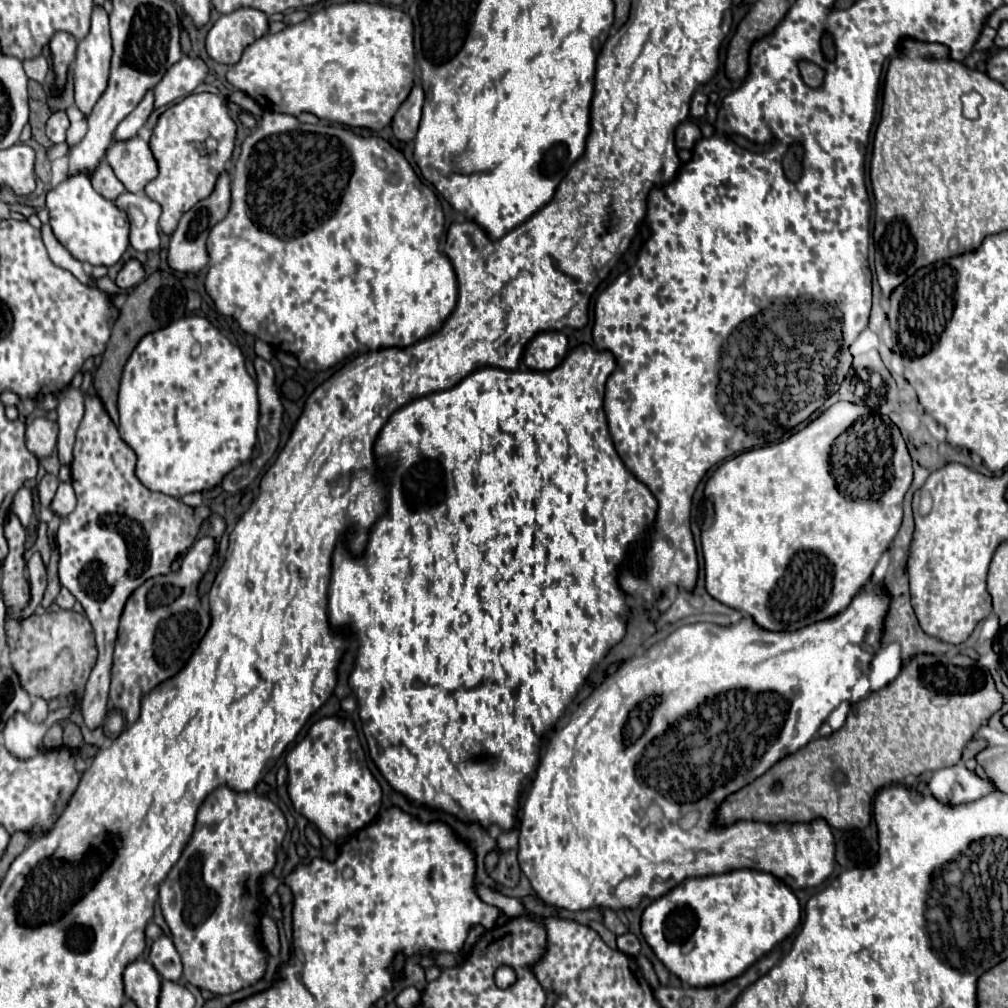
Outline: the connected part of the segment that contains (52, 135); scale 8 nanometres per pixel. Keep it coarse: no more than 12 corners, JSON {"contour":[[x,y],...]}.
{"contour":[[55,111],[47,119],[47,137],[63,143],[69,119],[65,111]]}

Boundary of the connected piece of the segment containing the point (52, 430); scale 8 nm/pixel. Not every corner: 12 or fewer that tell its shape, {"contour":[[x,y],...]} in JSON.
{"contour":[[47,417],[27,423],[25,445],[37,459],[49,457],[59,427]]}

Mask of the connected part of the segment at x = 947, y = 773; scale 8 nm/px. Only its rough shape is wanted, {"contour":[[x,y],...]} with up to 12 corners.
{"contour":[[963,763],[935,771],[927,787],[947,805],[995,789]]}

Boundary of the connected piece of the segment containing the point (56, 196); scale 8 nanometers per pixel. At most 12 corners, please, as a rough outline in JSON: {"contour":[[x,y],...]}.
{"contour":[[85,173],[47,193],[57,241],[91,265],[115,265],[129,219]]}

